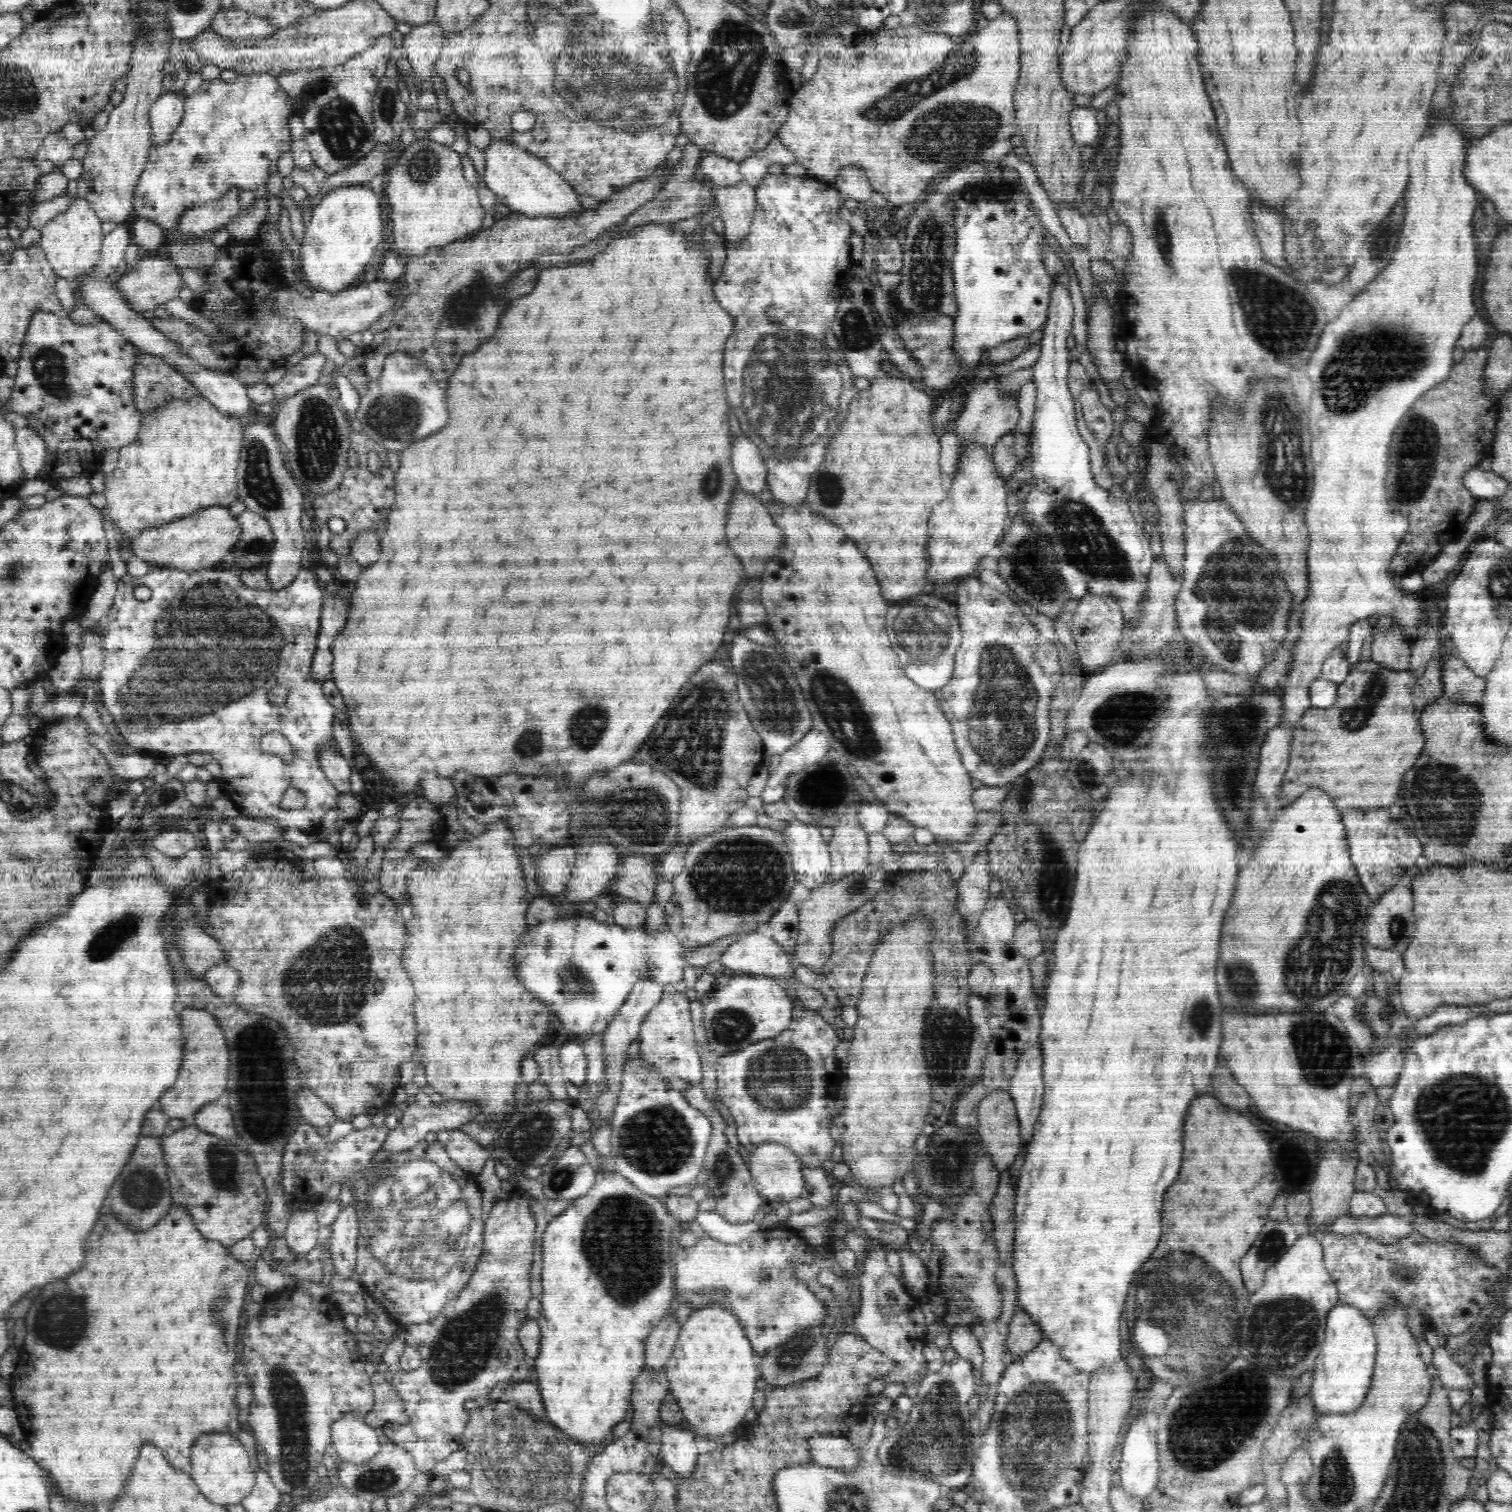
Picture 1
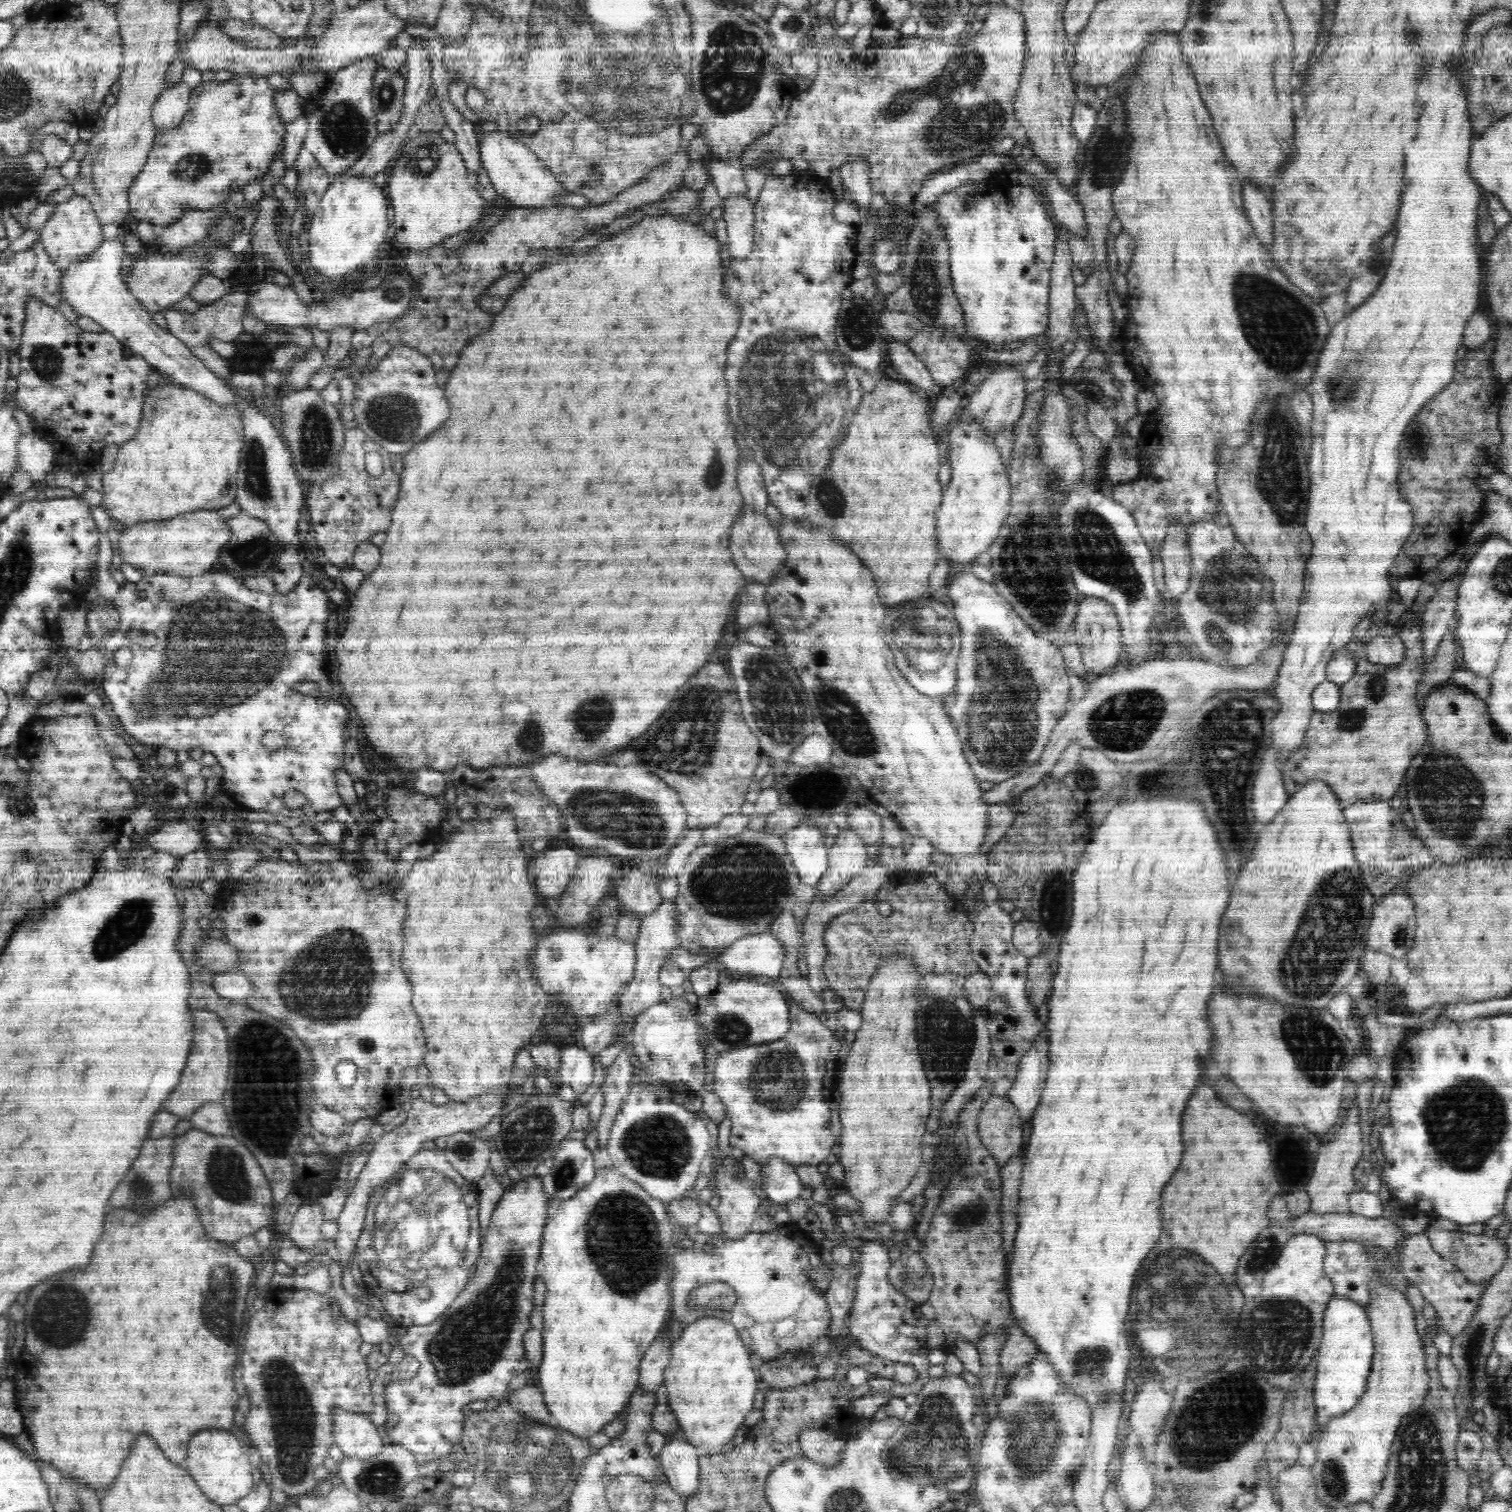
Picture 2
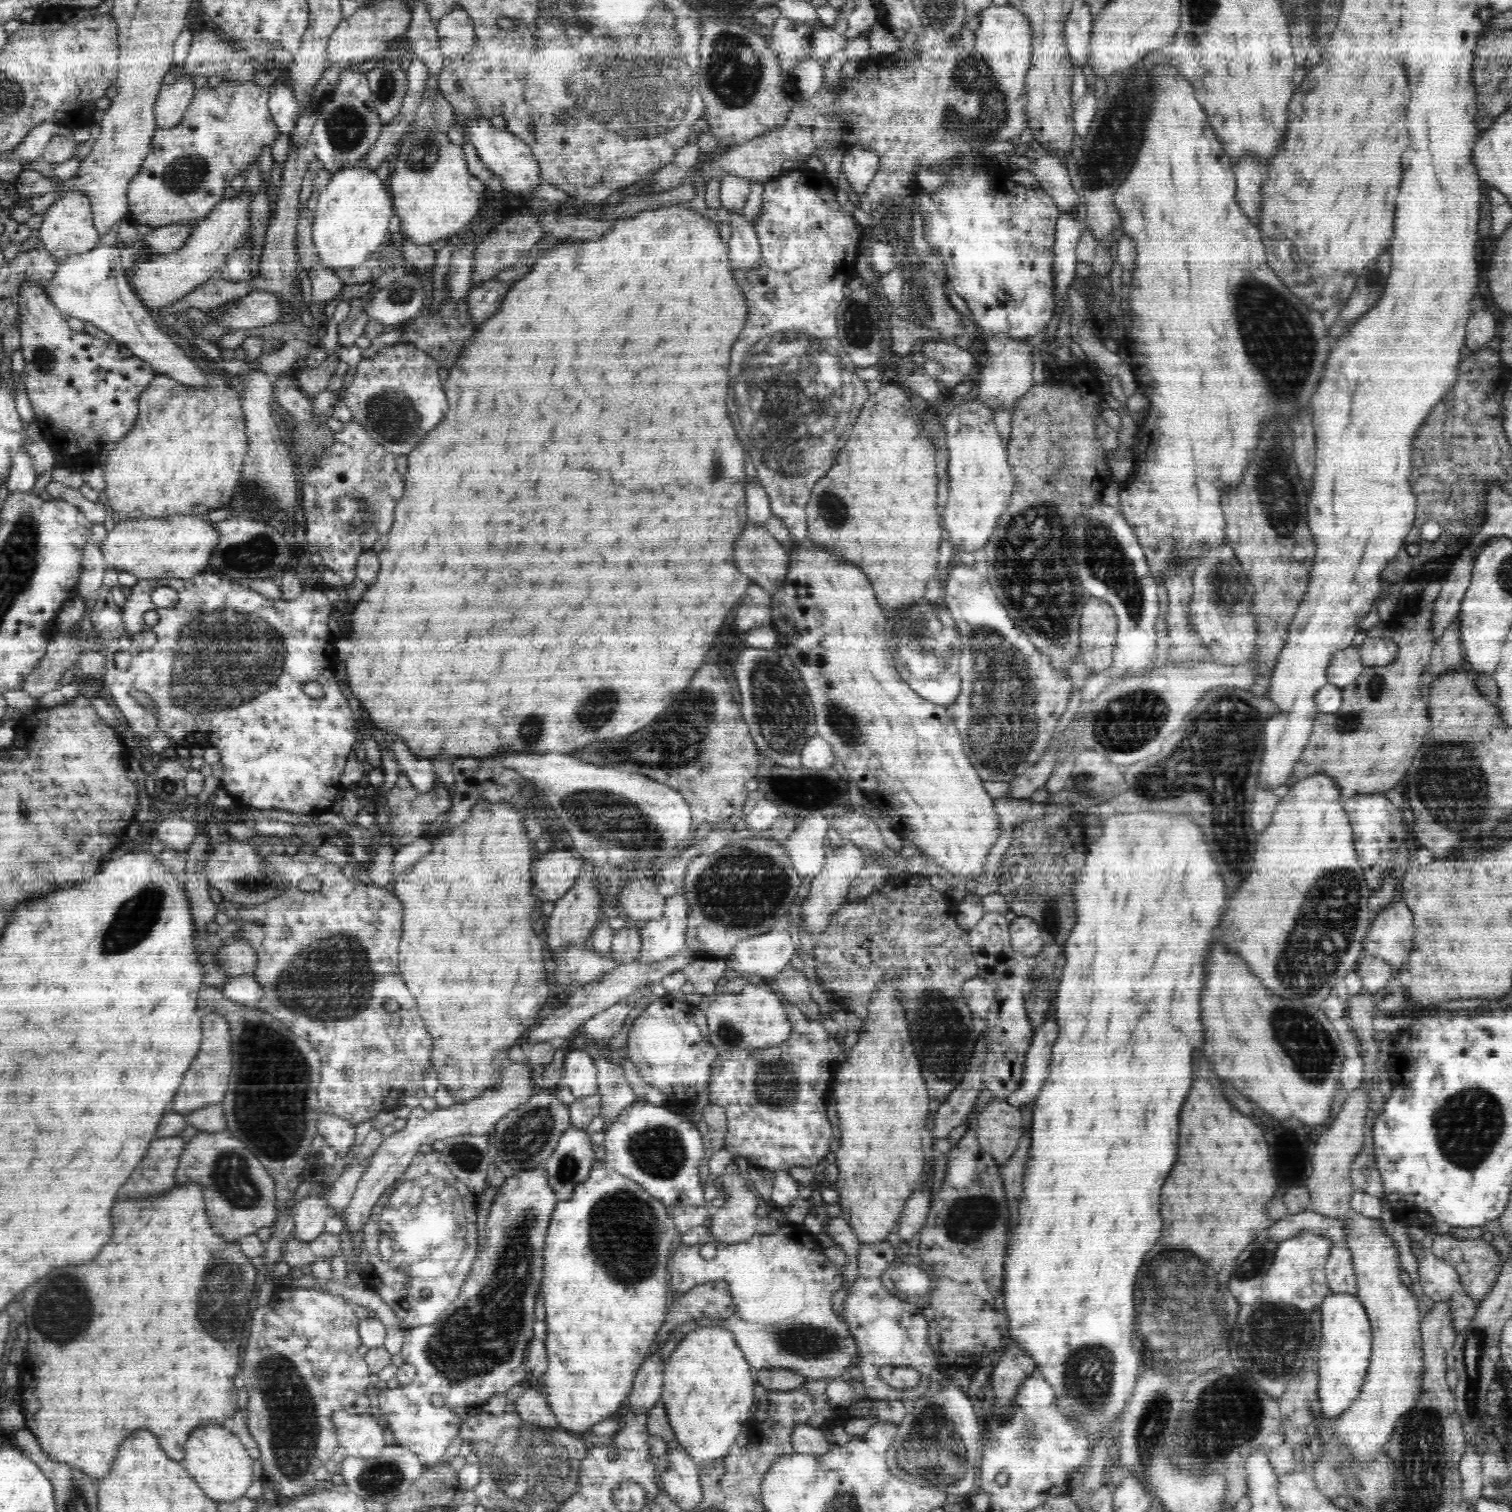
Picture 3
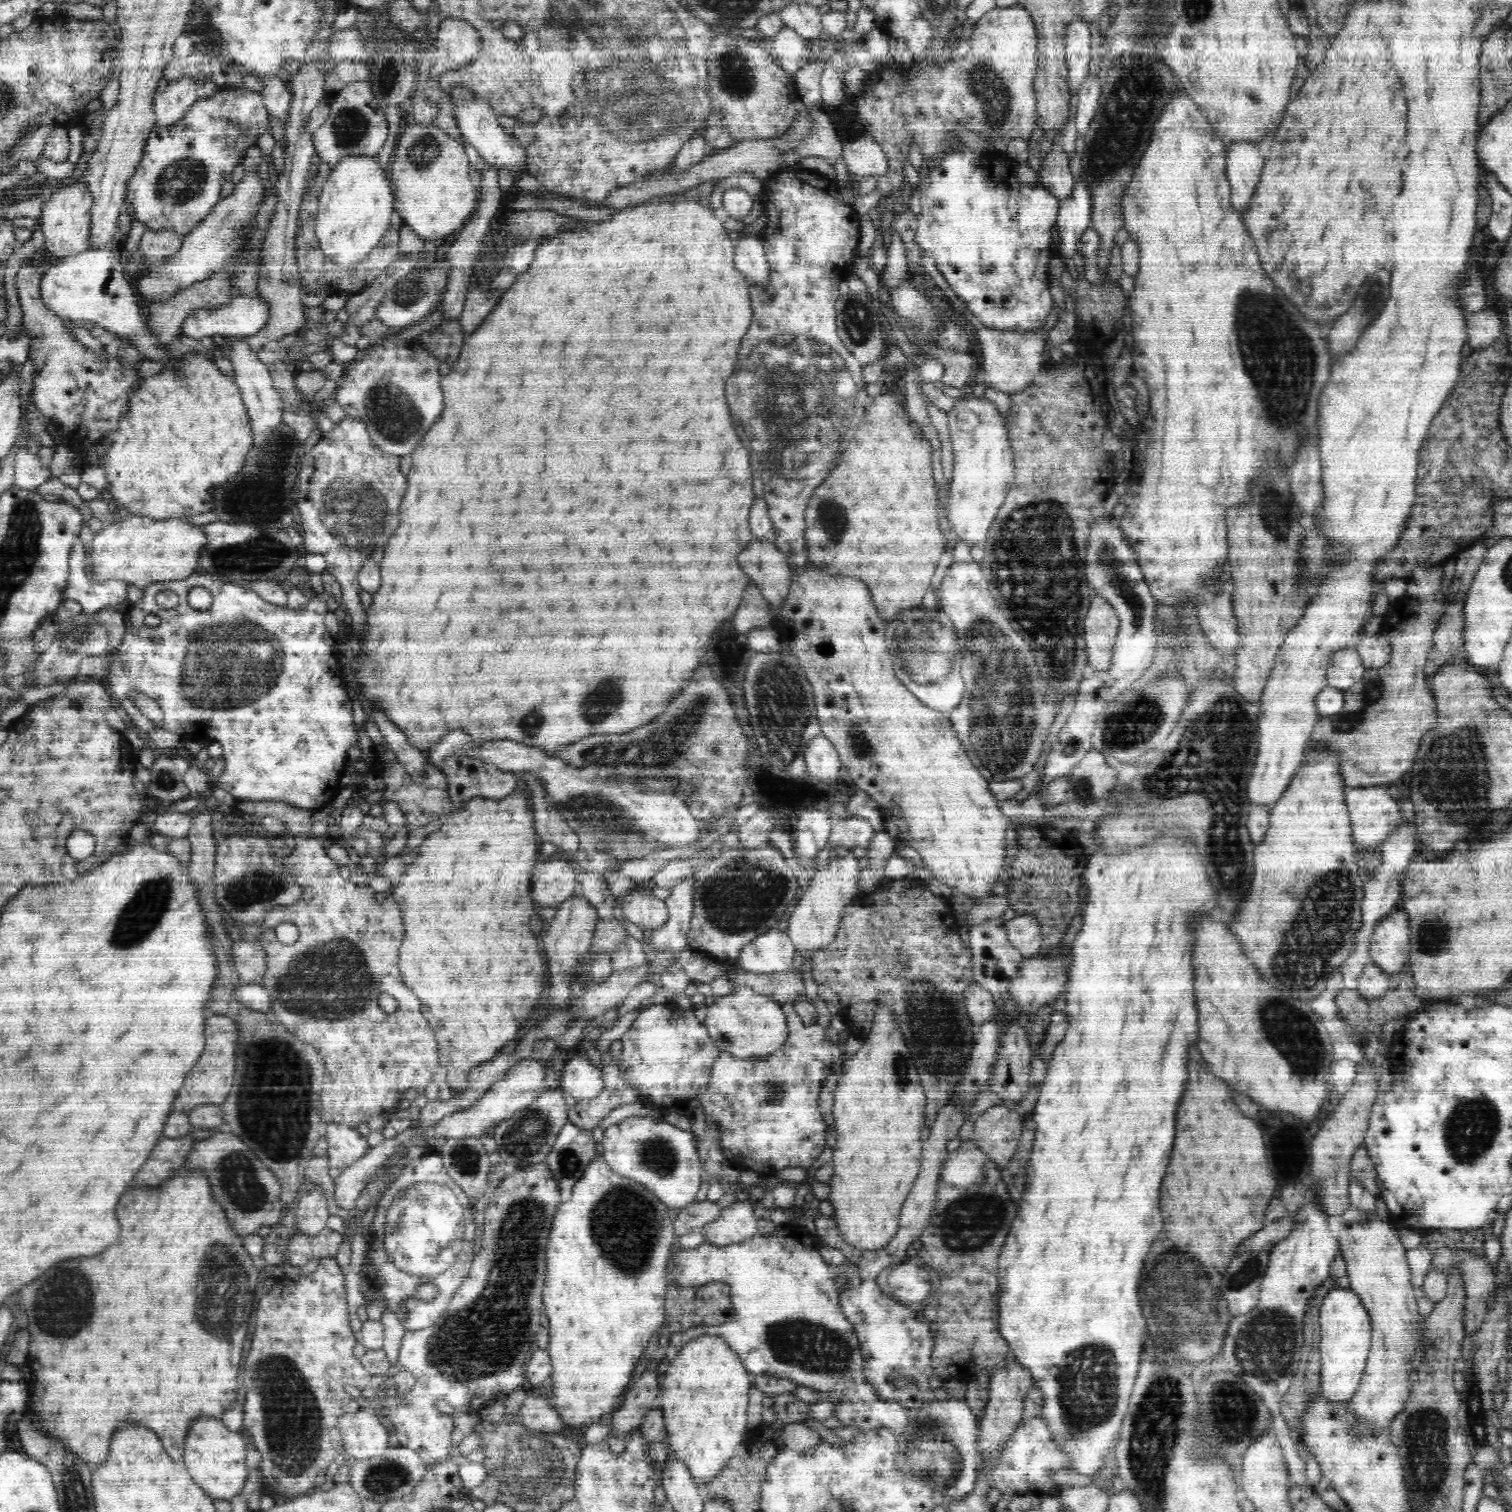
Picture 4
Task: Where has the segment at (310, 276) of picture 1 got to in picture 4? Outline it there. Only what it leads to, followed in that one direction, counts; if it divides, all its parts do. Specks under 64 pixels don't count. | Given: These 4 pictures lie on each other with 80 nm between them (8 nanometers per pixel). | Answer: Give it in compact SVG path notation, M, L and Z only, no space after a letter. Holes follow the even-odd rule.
M377 156L374 157L342 157L337 166L332 168L324 184L318 202L315 234L319 246L326 257L334 263L347 268L359 266L360 262L389 233L390 216L394 211L393 186L388 173L380 168Z

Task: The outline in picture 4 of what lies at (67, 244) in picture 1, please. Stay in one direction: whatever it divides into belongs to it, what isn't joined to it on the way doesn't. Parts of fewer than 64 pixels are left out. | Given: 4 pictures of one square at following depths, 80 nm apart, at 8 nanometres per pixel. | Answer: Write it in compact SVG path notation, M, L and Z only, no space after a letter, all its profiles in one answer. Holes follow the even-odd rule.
M83 182L62 186L60 190L48 195L39 217L42 233L45 237L45 247L53 259L62 259L70 255L80 254L90 249L91 211L94 200L91 191Z

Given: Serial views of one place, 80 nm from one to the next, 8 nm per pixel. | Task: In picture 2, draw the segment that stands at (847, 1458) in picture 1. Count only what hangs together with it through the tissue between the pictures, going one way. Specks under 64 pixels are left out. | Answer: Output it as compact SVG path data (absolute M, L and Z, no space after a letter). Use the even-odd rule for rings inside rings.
M804 1429L798 1435L802 1454L819 1465L833 1465L839 1461L845 1443L836 1434L822 1429Z

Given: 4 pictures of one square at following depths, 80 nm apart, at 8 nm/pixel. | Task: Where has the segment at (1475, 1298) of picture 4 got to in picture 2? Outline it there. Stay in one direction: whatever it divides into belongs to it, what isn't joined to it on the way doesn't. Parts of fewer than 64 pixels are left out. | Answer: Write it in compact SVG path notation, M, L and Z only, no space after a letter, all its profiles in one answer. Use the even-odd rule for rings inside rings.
M1432 1224L1423 1233L1428 1235L1433 1249L1442 1257L1450 1260L1458 1271L1469 1279L1469 1282L1491 1281L1496 1274L1503 1268L1506 1261L1507 1246L1505 1241L1497 1239L1495 1236L1487 1237L1484 1234L1468 1234L1467 1232L1449 1231L1445 1229L1434 1229Z

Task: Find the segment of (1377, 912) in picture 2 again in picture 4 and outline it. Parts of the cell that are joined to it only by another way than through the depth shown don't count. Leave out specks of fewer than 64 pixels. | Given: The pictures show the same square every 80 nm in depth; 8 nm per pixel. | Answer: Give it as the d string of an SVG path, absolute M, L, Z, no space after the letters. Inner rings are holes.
M1396 907L1380 921L1371 934L1369 960L1392 977L1405 970L1409 960L1409 915L1401 907Z

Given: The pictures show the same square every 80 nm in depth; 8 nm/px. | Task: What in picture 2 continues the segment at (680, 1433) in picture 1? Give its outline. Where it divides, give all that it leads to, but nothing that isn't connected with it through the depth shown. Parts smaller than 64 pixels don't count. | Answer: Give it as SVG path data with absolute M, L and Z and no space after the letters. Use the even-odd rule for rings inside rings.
M681 1434L670 1436L667 1439L657 1460L660 1471L666 1475L667 1483L684 1501L698 1491L698 1450Z

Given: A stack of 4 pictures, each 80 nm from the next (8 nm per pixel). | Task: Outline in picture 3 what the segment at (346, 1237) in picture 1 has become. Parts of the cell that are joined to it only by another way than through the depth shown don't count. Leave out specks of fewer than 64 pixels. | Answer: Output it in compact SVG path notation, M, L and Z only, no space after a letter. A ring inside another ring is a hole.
M530 1062L527 1064L510 1063L502 1073L502 1082L492 1089L467 1102L457 1102L449 1108L438 1108L434 1112L426 1112L422 1106L413 1108L407 1118L407 1126L390 1137L384 1138L378 1151L372 1156L371 1166L362 1174L353 1200L346 1206L344 1227L355 1236L363 1228L367 1219L370 1219L372 1208L387 1189L391 1189L396 1182L405 1176L406 1170L419 1154L420 1146L431 1145L436 1140L444 1141L446 1138L459 1135L486 1135L489 1136L500 1119L518 1108L520 1104L528 1102L537 1091L538 1087L532 1084Z

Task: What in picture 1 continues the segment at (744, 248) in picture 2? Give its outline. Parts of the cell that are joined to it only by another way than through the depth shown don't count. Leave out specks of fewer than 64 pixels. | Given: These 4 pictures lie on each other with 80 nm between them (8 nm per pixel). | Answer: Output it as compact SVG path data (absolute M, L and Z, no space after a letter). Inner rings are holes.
M743 180L736 186L715 188L714 194L726 240L743 239L750 232L751 216L757 205L755 189Z

